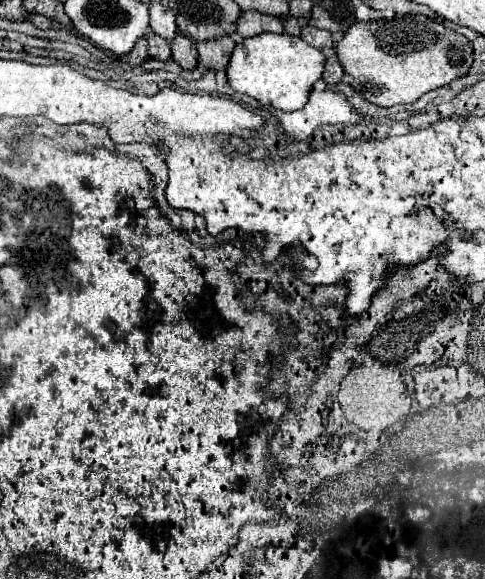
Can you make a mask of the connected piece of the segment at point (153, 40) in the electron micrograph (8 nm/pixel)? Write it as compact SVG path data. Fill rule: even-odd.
M154 32L146 34L146 40L150 44L150 50L148 50L150 58L156 58L156 60L168 60L170 58L170 54L172 54L170 42L166 42L164 38L158 38L158 34L154 34Z

